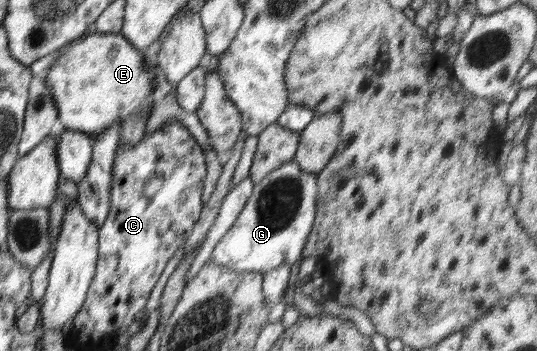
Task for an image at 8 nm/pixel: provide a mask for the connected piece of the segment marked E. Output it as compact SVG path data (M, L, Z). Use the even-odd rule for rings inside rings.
M93 32L60 50L60 58L46 73L46 83L56 103L57 118L64 128L91 135L123 122L156 91L156 78L144 63L144 52L132 46L122 34Z

